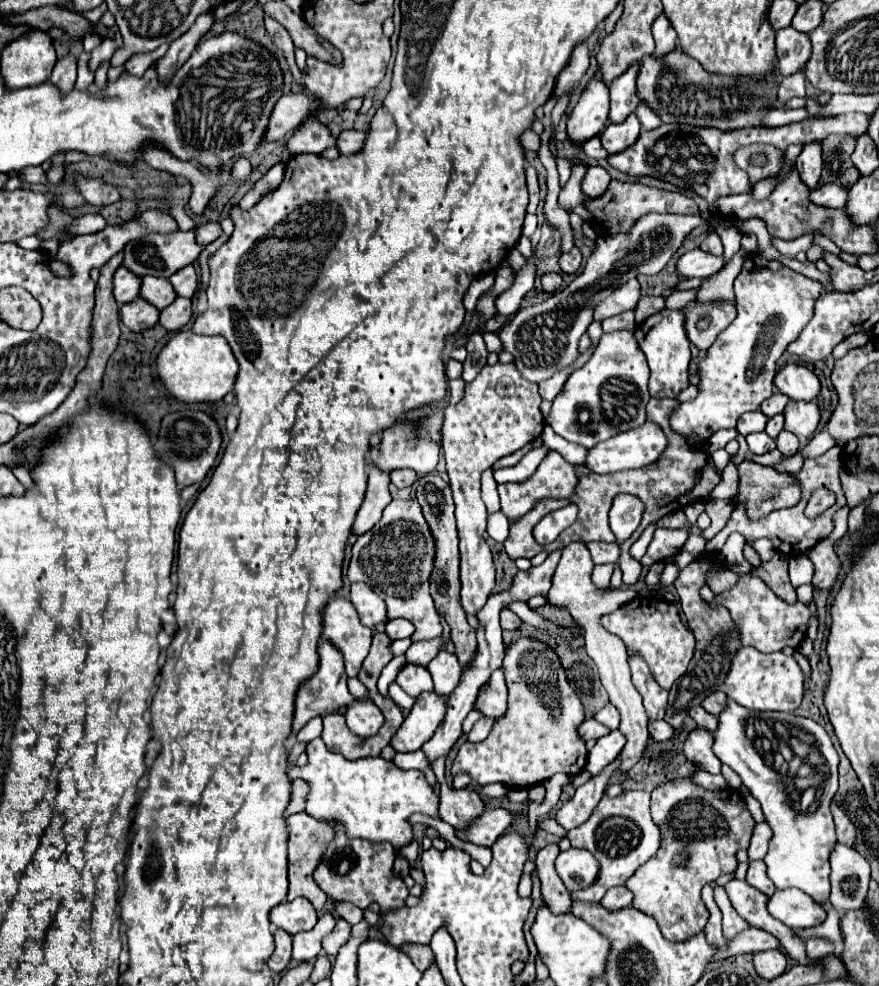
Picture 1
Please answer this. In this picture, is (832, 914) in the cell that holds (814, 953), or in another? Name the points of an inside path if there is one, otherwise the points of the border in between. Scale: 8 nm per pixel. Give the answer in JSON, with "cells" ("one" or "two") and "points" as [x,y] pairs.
{"cells":"two","points":[[806,940],[809,940],[811,937],[828,938],[828,940],[836,944],[838,948]]}

